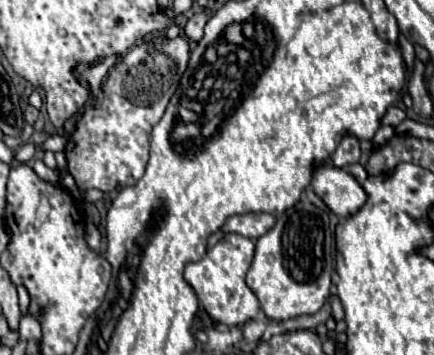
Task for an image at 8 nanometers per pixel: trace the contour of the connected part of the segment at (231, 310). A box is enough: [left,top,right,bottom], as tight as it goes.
[185,233,259,327]

